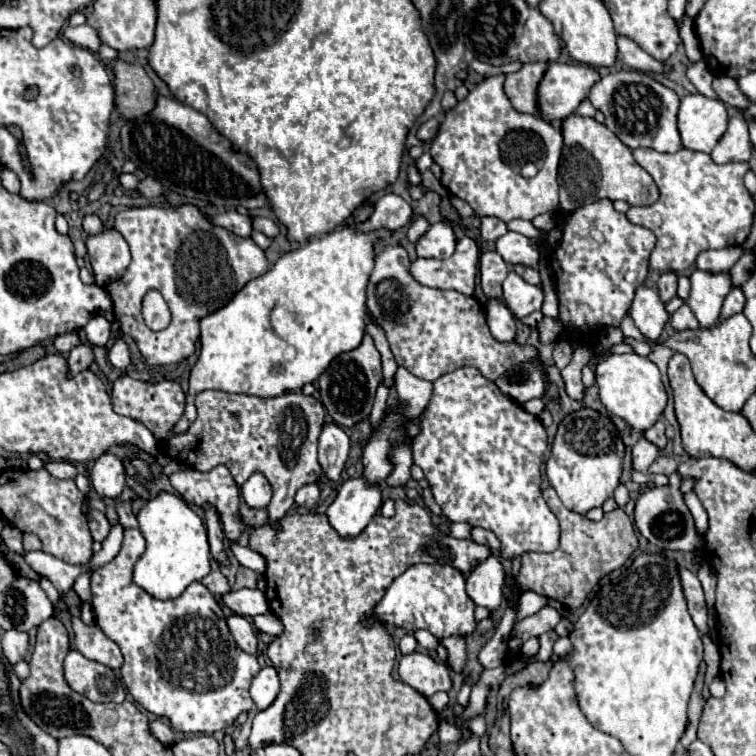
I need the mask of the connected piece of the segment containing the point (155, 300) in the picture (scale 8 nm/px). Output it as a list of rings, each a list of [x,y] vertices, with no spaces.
[[[150,290],[142,301],[142,316],[150,330],[164,330],[170,324],[170,310],[158,290]]]

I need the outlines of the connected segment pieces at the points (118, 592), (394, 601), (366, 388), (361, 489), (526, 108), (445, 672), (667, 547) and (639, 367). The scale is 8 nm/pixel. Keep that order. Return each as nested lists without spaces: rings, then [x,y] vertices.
[[[124,530],[124,542],[118,556],[106,566],[94,570],[92,606],[96,624],[110,640],[120,646],[124,654],[124,666],[120,670],[122,680],[140,706],[144,706],[158,718],[168,718],[174,730],[180,730],[184,734],[212,736],[214,732],[232,726],[242,712],[250,712],[250,708],[254,706],[248,688],[252,678],[260,672],[258,660],[254,656],[248,656],[246,652],[240,652],[226,626],[218,624],[218,618],[224,618],[222,608],[204,584],[194,582],[184,590],[180,598],[166,602],[152,600],[152,596],[148,596],[140,586],[136,586],[132,582],[132,564],[142,556],[142,552],[144,538],[140,536],[140,530]]]
[[[414,564],[390,584],[384,598],[376,604],[376,608],[372,612],[372,618],[382,622],[382,624],[400,626],[408,632],[416,632],[416,630],[424,628],[424,630],[432,632],[436,638],[468,636],[468,634],[474,632],[474,626],[476,626],[476,620],[474,620],[476,604],[472,604],[472,600],[468,600],[464,584],[466,584],[466,580],[464,580],[462,572],[458,572],[456,568],[452,568],[448,564],[444,564],[444,566],[440,566],[440,564]]]
[[[366,334],[362,344],[346,354],[340,354],[328,370],[322,372],[318,378],[318,390],[320,390],[320,400],[328,412],[328,416],[342,428],[354,428],[358,422],[366,420],[370,416],[376,388],[380,384],[380,372],[382,372],[382,362],[380,354],[372,342],[372,338]]]
[[[350,478],[340,486],[326,516],[340,536],[354,538],[370,524],[380,504],[382,492],[378,484],[368,484],[366,478]]]
[[[534,62],[534,64],[524,64],[518,72],[506,76],[504,92],[518,112],[538,114],[536,112],[536,84],[542,80],[544,70],[546,70],[544,62]]]
[[[412,652],[402,656],[398,664],[398,674],[404,684],[416,688],[424,696],[432,696],[438,690],[448,692],[452,688],[450,670],[434,662],[428,654]]]
[[[670,474],[666,486],[656,486],[656,488],[642,492],[640,498],[636,500],[634,518],[636,518],[636,526],[638,526],[640,534],[658,550],[664,550],[664,552],[698,552],[704,546],[702,536],[696,534],[694,518],[692,518],[690,510],[686,508],[684,494],[680,490],[678,474]]]
[[[612,354],[604,362],[598,362],[596,366],[596,384],[600,388],[600,402],[602,406],[614,414],[626,420],[626,424],[636,432],[646,432],[652,428],[660,418],[668,402],[666,388],[660,378],[660,370],[654,362],[648,358],[642,358],[638,354]]]

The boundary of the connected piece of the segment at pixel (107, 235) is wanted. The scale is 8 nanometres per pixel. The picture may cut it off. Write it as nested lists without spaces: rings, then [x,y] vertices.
[[[106,228],[100,234],[88,236],[86,248],[98,286],[104,286],[108,280],[120,276],[120,272],[124,272],[130,264],[128,242],[116,228]]]

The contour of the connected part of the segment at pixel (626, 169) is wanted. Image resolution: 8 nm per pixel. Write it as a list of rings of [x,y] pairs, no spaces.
[[[570,114],[562,126],[564,148],[560,158],[560,210],[556,216],[564,216],[570,210],[580,208],[580,204],[590,204],[592,200],[608,198],[608,200],[626,200],[632,206],[648,206],[658,200],[658,188],[636,164],[632,158],[632,150],[618,140],[614,132],[610,132],[604,124],[594,118],[584,118],[580,114]]]

